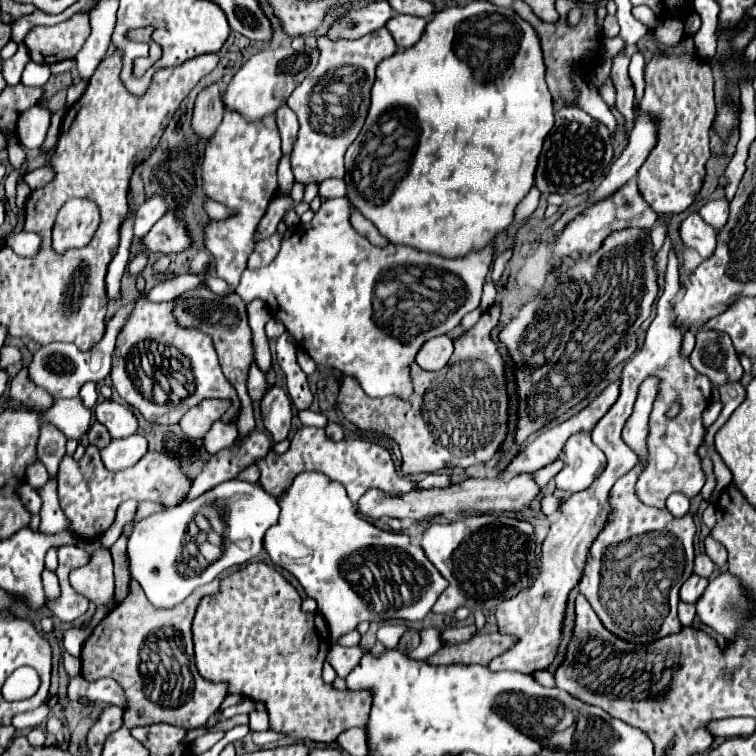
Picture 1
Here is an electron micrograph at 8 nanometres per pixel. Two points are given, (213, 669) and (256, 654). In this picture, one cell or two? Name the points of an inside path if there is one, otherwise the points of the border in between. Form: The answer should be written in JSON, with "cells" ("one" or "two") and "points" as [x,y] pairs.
{"cells":"one","points":[[218,663]]}

